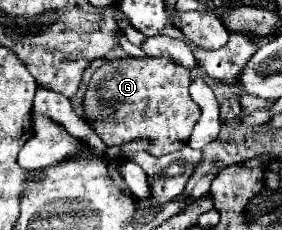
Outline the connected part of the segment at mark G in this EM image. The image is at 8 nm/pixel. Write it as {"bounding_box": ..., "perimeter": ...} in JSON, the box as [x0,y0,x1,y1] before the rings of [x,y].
{"bounding_box":[84,57,200,156],"perimeter":[[[164,57],[143,58],[143,66],[140,60],[136,62],[112,62],[112,68],[106,64],[94,72],[94,76],[88,82],[88,92],[84,96],[84,110],[86,116],[96,118],[96,128],[98,136],[102,136],[102,142],[112,146],[120,144],[122,140],[132,140],[134,136],[144,136],[148,134],[154,140],[154,148],[150,150],[152,156],[162,156],[174,150],[180,150],[186,146],[192,128],[200,120],[200,106],[190,98],[188,94],[190,86],[190,70],[174,64],[171,60]]]}

